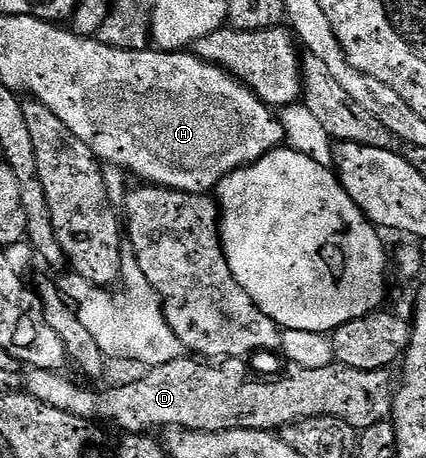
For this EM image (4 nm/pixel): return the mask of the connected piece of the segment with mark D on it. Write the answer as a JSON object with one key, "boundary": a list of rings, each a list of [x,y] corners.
{"boundary":[[[182,355],[176,357],[171,363],[163,363],[162,365],[154,365],[142,375],[138,381],[129,381],[126,385],[117,385],[114,389],[84,389],[81,385],[76,385],[69,377],[64,377],[64,372],[54,371],[52,369],[34,369],[26,368],[23,373],[23,389],[30,397],[39,399],[43,403],[47,403],[51,407],[59,407],[59,411],[67,411],[67,415],[75,415],[81,417],[87,423],[93,421],[114,421],[119,428],[125,429],[126,434],[141,435],[146,431],[153,431],[156,425],[160,427],[182,427],[185,429],[195,429],[204,433],[218,433],[219,431],[231,431],[232,429],[263,429],[266,431],[277,431],[282,427],[289,425],[292,421],[302,421],[304,417],[338,417],[343,419],[343,423],[347,423],[351,428],[358,431],[371,427],[371,423],[386,420],[390,416],[394,386],[389,386],[389,373],[384,369],[376,369],[375,371],[359,371],[355,367],[347,367],[346,365],[332,364],[327,367],[289,367],[286,373],[281,373],[278,377],[256,377],[251,370],[245,366],[246,362],[240,357],[223,357],[220,359],[198,359],[193,355]]]}

